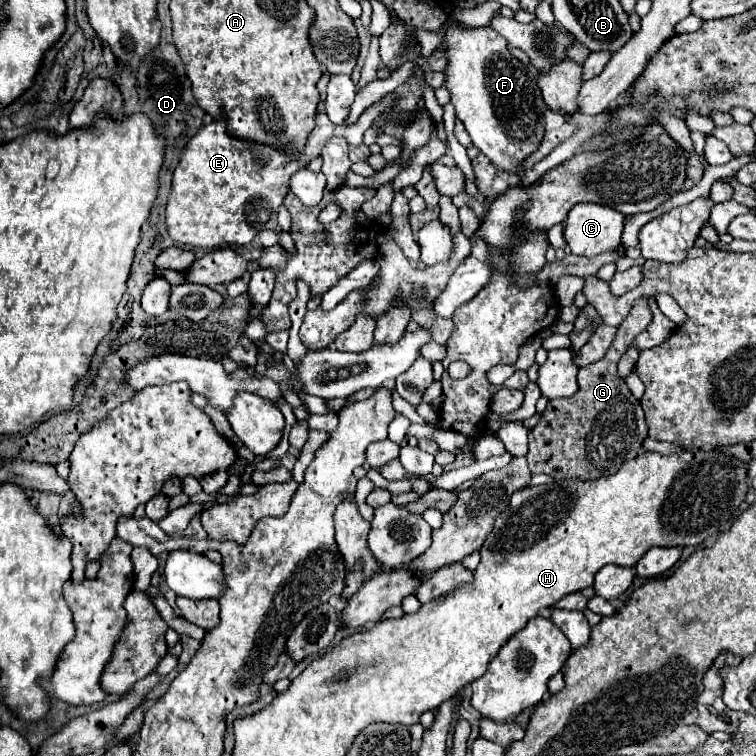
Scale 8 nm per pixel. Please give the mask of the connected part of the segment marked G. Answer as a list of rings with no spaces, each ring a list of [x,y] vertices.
[[[638,300],[628,318],[618,326],[618,334],[606,356],[578,370],[578,392],[570,398],[550,400],[540,422],[528,434],[528,466],[532,474],[544,472],[554,480],[584,478],[594,480],[614,474],[624,460],[636,458],[648,434],[648,424],[640,402],[618,376],[618,362],[634,338],[652,322],[646,300]]]

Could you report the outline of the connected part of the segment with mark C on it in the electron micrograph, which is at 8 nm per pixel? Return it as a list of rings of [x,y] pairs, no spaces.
[[[576,204],[568,212],[564,238],[578,256],[596,256],[620,244],[624,216],[610,206]]]

